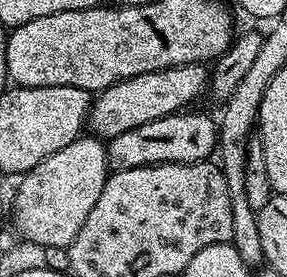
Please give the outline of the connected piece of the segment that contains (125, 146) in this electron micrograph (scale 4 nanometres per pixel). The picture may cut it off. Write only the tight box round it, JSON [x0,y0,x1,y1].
[107,109,218,171]

